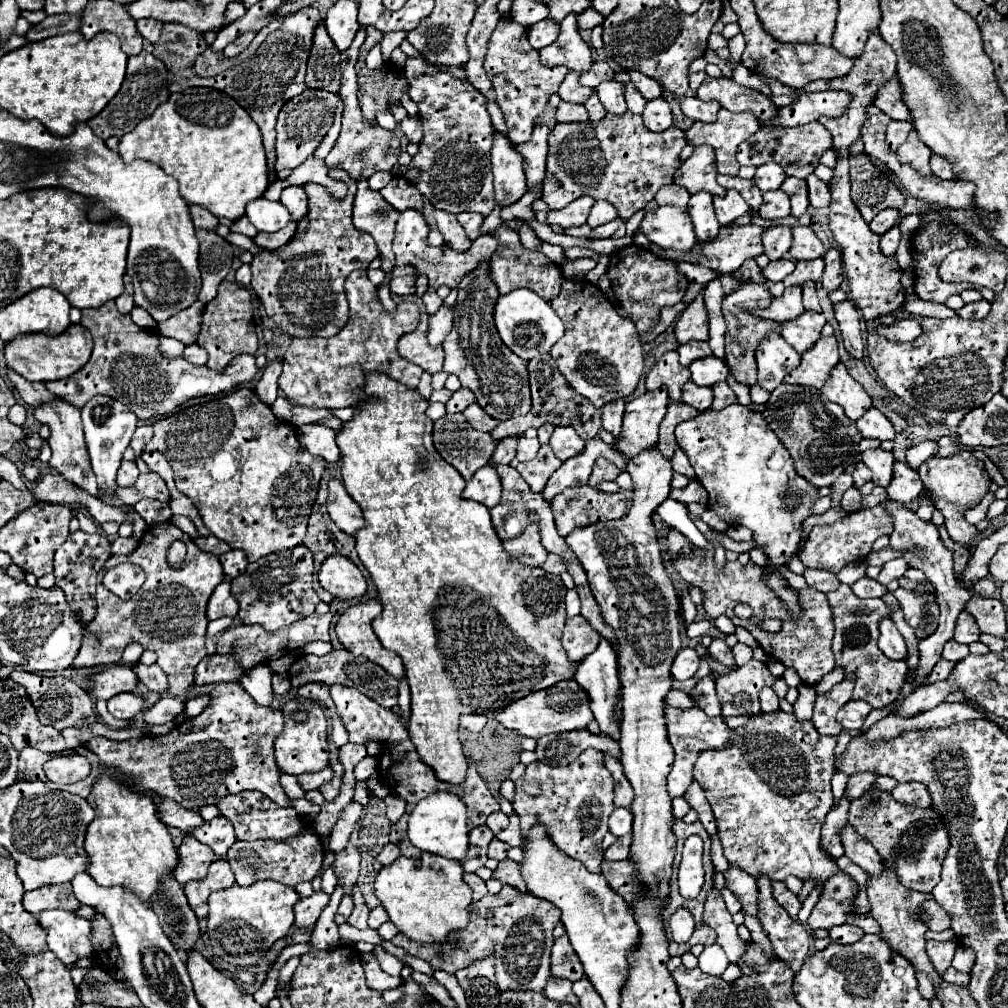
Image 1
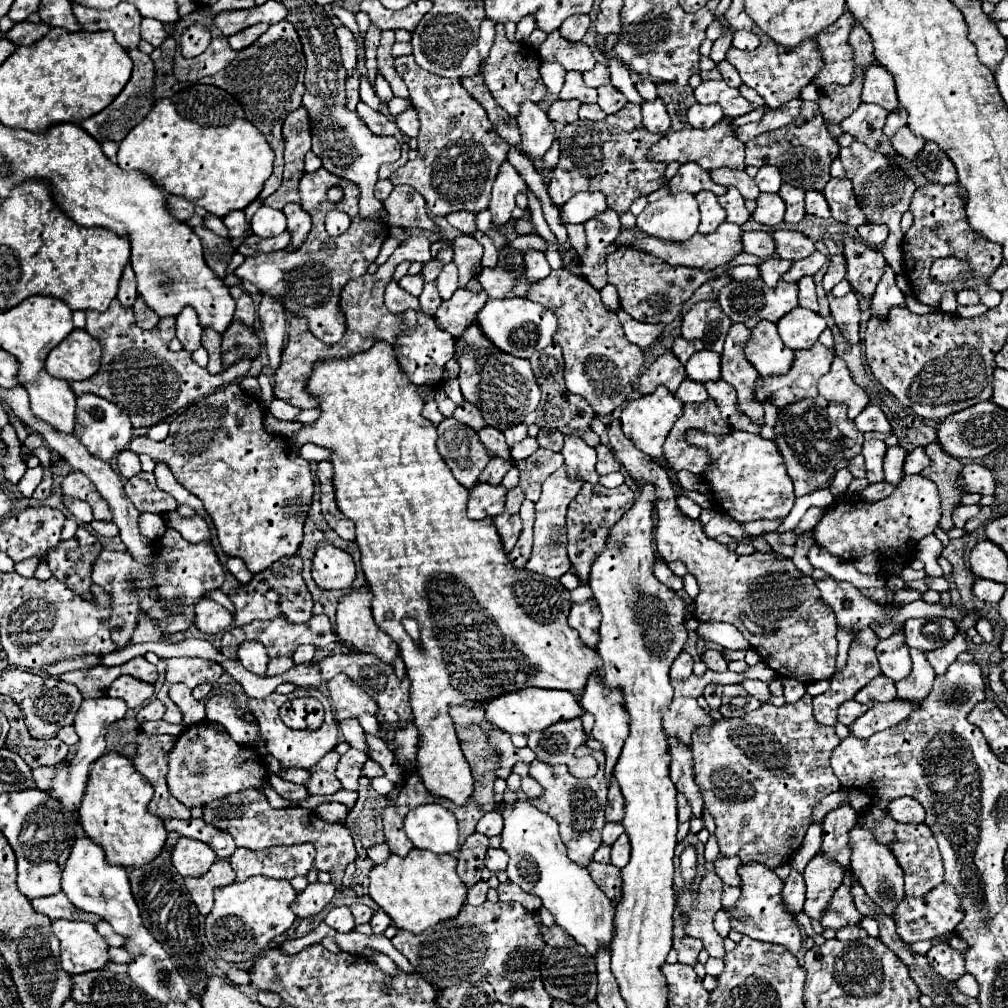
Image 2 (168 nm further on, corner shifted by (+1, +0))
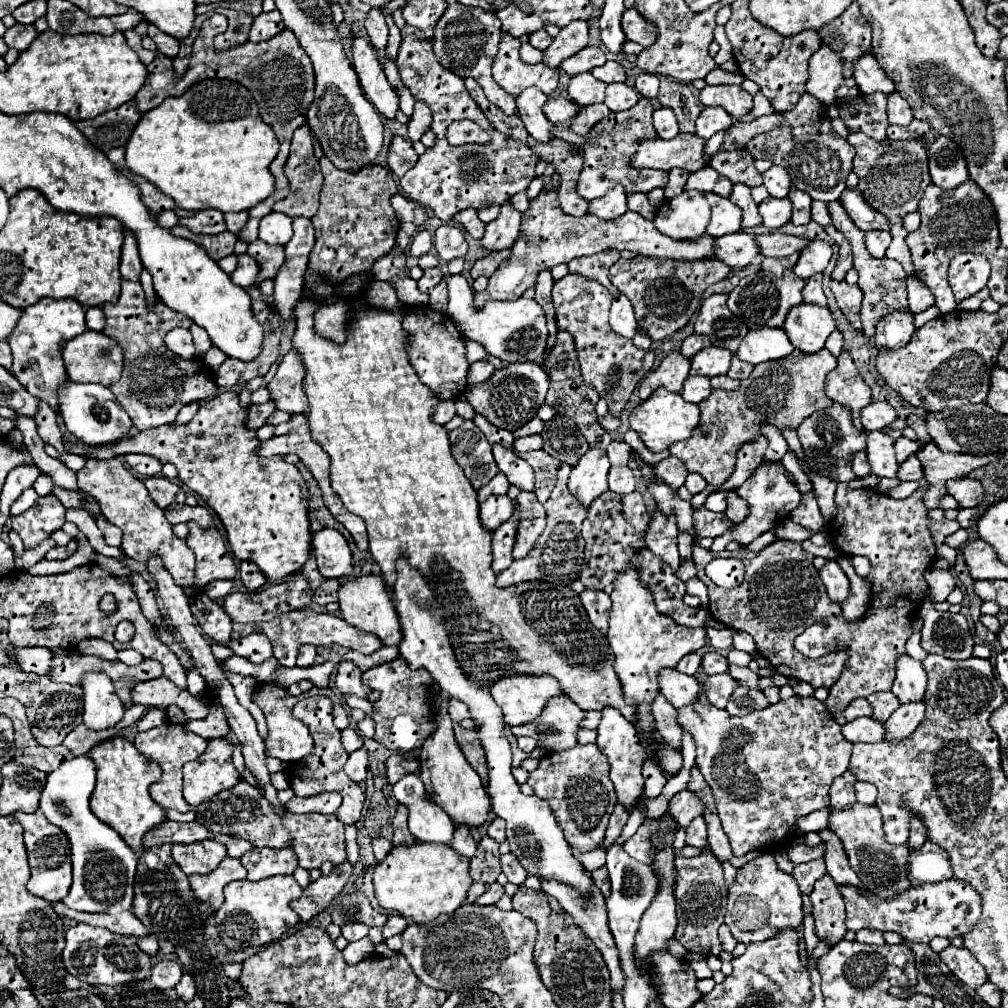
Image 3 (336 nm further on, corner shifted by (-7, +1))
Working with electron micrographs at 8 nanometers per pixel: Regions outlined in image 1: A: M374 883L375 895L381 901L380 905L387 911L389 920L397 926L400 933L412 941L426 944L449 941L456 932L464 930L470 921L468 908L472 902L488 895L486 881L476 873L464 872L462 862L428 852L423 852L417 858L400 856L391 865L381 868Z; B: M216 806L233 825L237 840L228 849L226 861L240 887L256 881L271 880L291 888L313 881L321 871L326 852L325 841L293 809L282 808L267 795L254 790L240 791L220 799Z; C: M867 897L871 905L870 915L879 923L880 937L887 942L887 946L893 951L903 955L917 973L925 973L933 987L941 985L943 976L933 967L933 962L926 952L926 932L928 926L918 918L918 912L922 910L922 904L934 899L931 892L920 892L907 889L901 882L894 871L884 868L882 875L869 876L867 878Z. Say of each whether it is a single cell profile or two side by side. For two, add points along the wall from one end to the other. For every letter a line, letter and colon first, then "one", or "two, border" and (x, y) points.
A: two, border (464, 872), (462, 878), (471, 889), (472, 901)
B: two, border (306, 824), (298, 832), (284, 839), (256, 838), (254, 840), (237, 840)
C: one

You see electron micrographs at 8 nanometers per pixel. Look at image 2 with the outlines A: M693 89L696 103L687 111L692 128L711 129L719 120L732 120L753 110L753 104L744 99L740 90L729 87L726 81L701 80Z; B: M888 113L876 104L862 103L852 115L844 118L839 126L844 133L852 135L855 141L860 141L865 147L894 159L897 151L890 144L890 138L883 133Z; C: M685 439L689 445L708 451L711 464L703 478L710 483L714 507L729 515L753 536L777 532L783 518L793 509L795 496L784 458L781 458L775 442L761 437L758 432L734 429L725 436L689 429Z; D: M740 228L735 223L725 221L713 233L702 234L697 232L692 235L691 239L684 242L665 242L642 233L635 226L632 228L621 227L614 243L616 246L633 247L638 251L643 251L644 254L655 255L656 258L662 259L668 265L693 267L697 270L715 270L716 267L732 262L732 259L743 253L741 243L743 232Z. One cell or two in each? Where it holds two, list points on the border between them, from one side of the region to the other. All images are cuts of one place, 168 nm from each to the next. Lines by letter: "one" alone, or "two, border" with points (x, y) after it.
A: two, border (696, 102), (715, 103), (720, 107), (725, 117)
B: one
C: two, border (782, 518), (757, 519), (744, 523), (741, 526)
D: one

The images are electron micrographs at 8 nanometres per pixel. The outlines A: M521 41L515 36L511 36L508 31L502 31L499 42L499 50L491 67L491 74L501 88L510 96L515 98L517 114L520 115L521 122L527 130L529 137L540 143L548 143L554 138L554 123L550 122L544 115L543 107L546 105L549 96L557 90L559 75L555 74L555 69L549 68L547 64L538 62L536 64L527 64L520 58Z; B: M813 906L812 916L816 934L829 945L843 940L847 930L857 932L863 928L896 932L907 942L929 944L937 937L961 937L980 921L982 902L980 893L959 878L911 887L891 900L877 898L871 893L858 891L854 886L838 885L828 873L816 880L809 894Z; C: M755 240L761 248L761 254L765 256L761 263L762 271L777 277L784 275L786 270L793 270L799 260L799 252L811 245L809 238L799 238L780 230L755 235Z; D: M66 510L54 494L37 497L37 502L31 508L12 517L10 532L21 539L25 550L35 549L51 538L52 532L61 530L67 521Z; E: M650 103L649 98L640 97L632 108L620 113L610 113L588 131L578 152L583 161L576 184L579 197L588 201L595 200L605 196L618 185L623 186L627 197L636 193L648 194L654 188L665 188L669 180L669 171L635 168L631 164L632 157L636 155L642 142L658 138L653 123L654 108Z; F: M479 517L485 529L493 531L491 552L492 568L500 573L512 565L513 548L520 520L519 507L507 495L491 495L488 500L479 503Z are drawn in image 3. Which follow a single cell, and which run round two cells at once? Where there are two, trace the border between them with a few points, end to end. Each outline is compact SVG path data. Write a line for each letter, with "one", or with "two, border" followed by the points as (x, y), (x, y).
A: two, border (548, 97), (537, 87), (529, 86), (515, 99)
B: two, border (841, 885), (840, 893), (844, 902), (845, 912), (844, 924), (847, 929)
C: two, border (798, 253), (795, 251), (783, 257), (765, 257)
D: one
E: one
F: two, border (516, 506), (512, 510), (511, 516), (503, 521), (494, 531)

